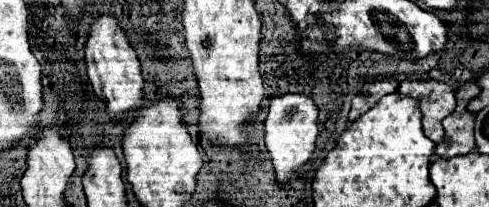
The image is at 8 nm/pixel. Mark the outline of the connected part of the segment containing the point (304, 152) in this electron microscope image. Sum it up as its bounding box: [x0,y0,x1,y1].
[264,94,318,186]

